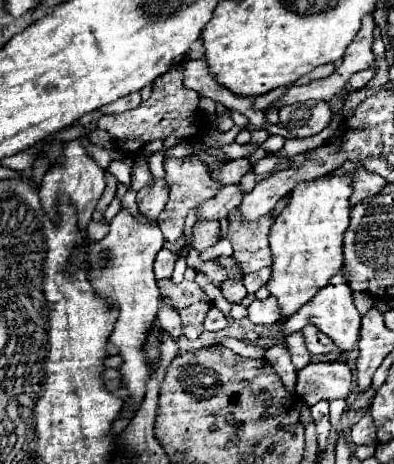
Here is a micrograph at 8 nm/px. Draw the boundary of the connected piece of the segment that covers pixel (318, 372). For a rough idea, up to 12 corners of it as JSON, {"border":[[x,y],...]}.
{"border":[[308,363],[298,371],[296,395],[308,405],[346,399],[346,363]]}

